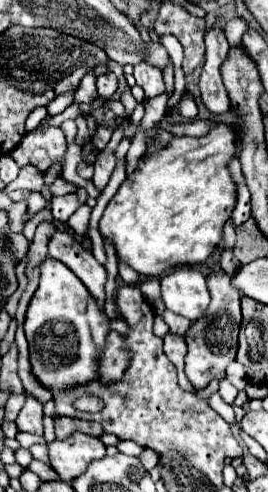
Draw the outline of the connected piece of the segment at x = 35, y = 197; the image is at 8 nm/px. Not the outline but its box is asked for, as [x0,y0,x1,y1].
[28,191,46,217]

